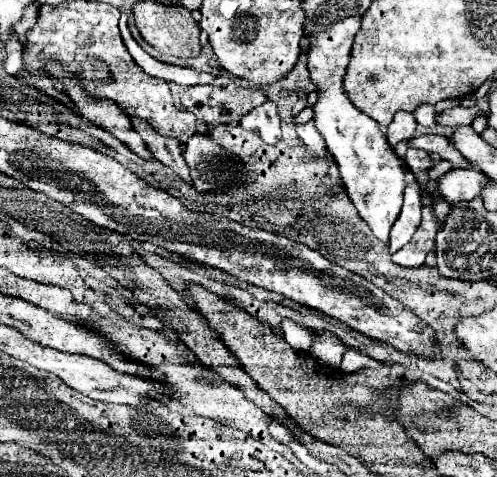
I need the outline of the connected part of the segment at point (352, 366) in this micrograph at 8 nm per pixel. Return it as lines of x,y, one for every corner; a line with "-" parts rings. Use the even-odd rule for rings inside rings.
348,348
346,354
344,354
344,358
342,358
340,370
346,372
346,374
350,374
350,372
356,372
360,368
380,368
380,366
384,366
384,362
378,362
378,360
366,356
362,352
356,352
354,348

